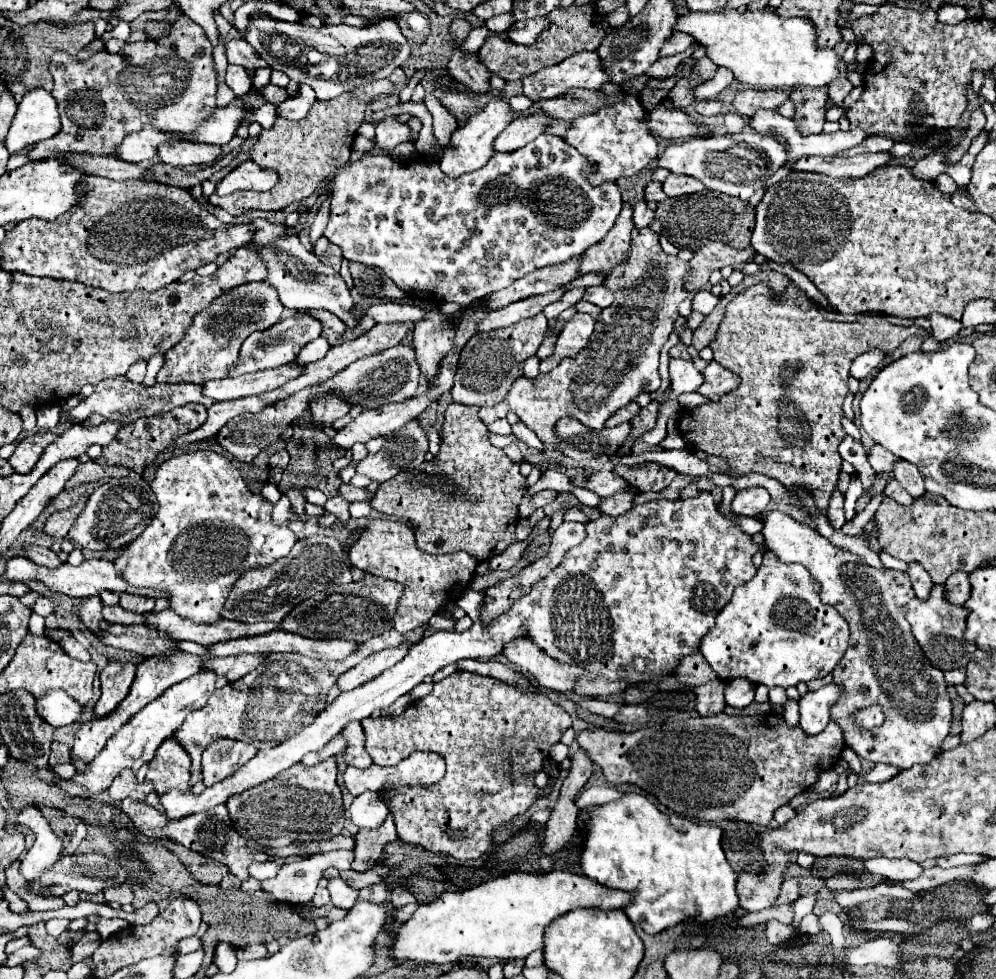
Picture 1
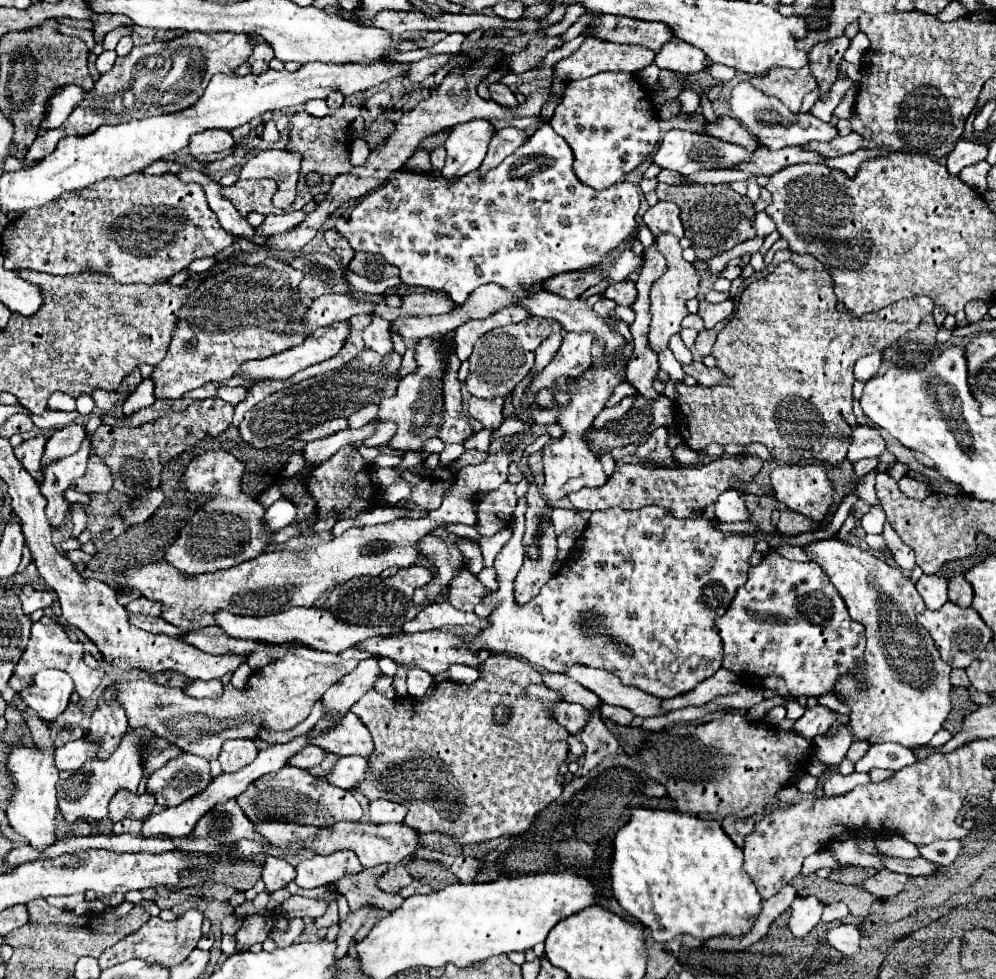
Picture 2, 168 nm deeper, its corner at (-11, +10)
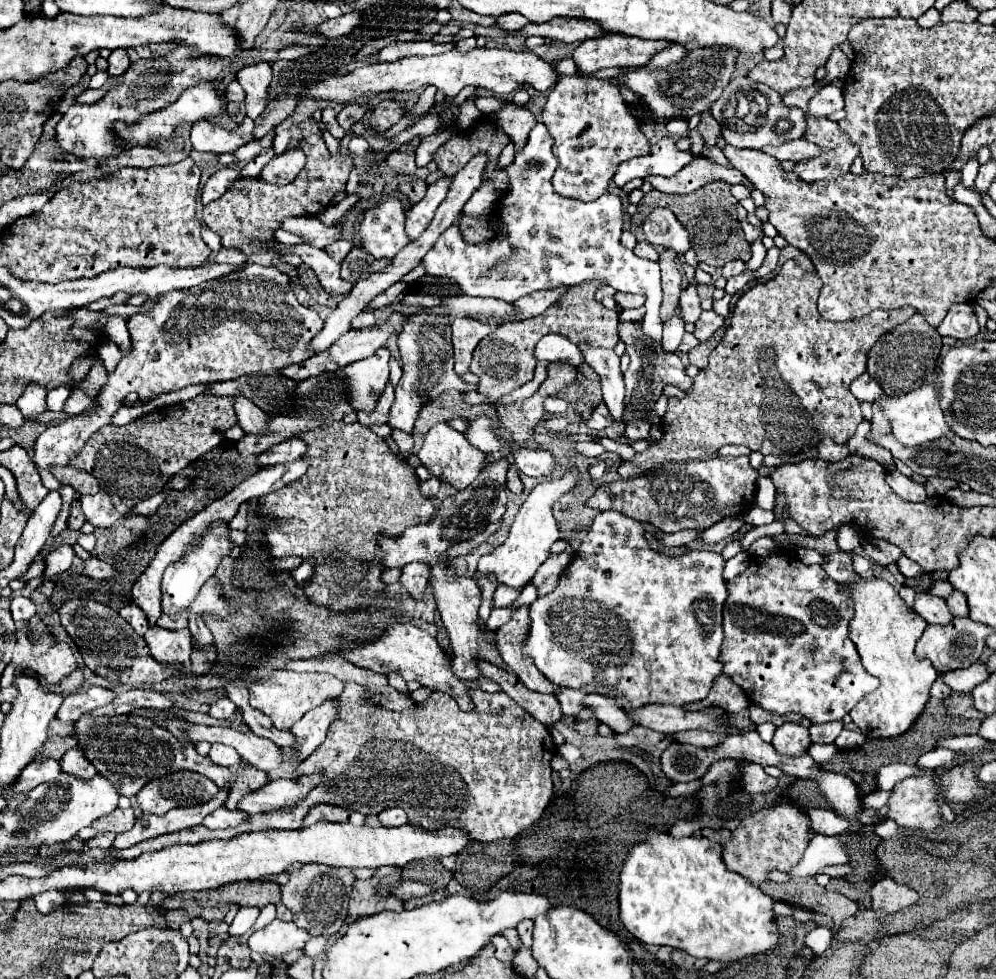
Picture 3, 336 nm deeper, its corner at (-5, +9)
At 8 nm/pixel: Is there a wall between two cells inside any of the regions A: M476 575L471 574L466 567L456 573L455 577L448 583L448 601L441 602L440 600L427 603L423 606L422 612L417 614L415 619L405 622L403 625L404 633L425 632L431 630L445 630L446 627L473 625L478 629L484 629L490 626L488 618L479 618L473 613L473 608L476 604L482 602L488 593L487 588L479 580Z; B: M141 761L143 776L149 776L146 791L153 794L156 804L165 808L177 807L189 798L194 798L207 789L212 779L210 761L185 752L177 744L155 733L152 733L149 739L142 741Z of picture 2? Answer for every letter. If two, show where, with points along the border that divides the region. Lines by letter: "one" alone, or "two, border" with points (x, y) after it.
A: two, border (448, 600), (453, 607), (463, 612), (472, 612)
B: two, border (184, 751), (173, 757), (149, 776)

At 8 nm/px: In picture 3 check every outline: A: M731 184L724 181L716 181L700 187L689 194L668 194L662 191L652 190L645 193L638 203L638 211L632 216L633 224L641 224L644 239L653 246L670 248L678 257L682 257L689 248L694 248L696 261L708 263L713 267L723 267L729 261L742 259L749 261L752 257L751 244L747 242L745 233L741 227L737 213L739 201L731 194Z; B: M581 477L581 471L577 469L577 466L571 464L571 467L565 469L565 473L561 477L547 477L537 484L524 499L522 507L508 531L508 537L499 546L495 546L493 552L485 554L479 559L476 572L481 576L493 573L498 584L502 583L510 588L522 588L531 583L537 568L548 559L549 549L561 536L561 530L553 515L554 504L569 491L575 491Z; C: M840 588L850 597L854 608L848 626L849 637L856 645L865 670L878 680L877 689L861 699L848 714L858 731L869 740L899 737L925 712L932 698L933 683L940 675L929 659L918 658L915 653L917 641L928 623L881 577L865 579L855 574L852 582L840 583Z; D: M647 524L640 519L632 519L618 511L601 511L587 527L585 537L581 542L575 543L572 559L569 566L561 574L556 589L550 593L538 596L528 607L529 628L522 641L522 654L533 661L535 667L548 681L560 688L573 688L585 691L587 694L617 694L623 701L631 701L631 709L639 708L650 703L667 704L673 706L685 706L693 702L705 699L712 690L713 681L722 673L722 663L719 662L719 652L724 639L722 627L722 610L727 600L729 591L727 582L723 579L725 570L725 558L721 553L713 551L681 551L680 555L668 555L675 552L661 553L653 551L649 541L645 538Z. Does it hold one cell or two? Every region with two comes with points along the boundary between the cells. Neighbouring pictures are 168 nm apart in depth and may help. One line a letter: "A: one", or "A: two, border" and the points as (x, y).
A: two, border (641, 224), (644, 217), (654, 207), (665, 206), (688, 232), (693, 246)
B: one
C: one
D: one

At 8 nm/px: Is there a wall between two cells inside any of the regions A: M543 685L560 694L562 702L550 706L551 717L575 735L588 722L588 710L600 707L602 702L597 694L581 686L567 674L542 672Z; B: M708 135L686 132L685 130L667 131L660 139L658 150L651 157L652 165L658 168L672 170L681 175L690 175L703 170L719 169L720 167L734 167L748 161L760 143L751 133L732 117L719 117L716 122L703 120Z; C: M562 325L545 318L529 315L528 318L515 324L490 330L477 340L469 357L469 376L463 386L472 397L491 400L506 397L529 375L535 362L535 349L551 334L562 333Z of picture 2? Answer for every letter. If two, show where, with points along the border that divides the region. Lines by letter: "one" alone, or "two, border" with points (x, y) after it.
A: two, border (562, 701), (579, 703), (588, 709)
B: two, border (708, 135), (731, 143), (753, 151)
C: one

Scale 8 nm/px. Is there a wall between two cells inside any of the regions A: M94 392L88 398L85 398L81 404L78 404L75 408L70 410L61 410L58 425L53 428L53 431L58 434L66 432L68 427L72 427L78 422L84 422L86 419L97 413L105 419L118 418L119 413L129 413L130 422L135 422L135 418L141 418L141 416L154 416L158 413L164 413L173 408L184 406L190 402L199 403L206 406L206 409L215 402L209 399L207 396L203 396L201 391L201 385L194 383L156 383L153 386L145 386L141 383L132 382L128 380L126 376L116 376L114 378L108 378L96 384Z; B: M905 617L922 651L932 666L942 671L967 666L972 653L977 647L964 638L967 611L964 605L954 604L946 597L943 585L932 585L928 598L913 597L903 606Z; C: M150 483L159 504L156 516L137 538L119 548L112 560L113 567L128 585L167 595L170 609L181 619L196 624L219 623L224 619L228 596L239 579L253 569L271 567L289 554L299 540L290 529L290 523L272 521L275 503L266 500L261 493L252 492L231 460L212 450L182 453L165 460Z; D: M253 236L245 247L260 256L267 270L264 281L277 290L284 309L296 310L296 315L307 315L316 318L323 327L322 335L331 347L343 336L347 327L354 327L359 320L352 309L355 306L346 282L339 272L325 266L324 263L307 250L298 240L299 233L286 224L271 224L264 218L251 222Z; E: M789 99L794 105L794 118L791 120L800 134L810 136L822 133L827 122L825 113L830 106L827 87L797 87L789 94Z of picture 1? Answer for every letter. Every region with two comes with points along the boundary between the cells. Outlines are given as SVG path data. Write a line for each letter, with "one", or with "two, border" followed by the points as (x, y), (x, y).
A: one
B: one
C: one
D: two, border (296, 311), (312, 308), (328, 309), (335, 313), (347, 326)
E: one

